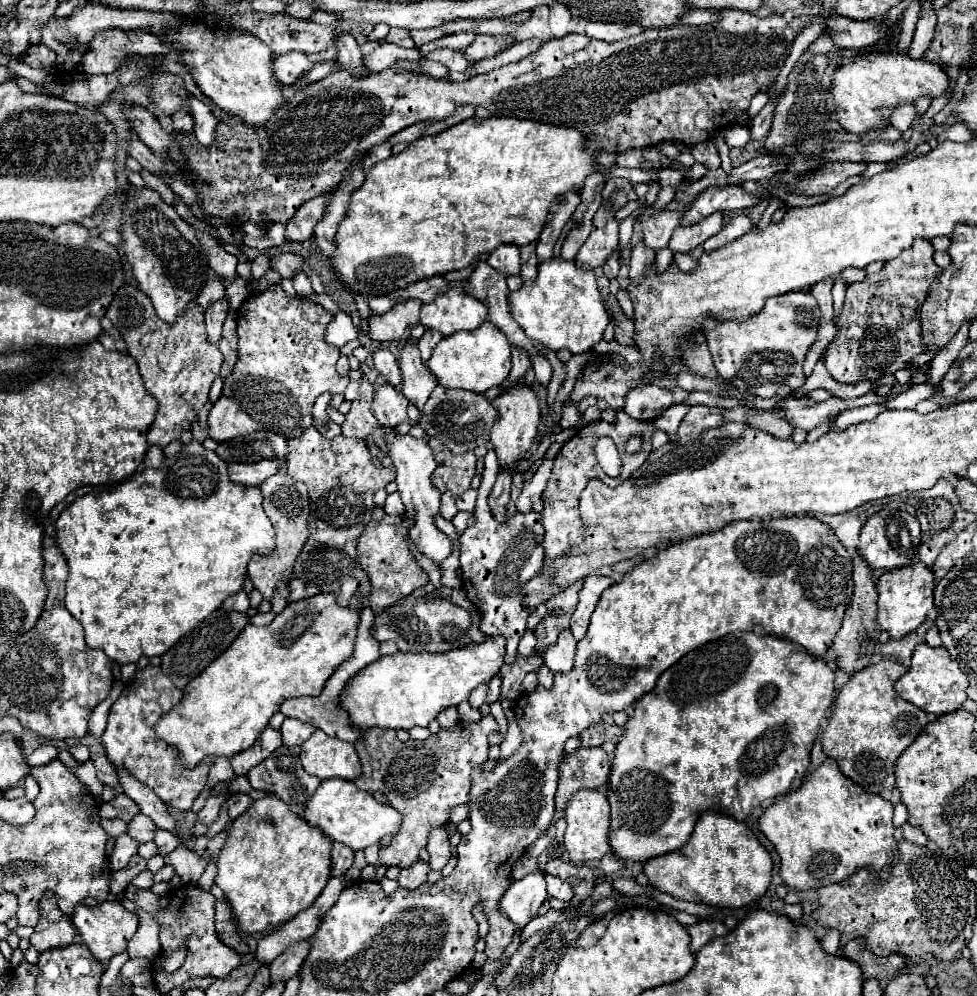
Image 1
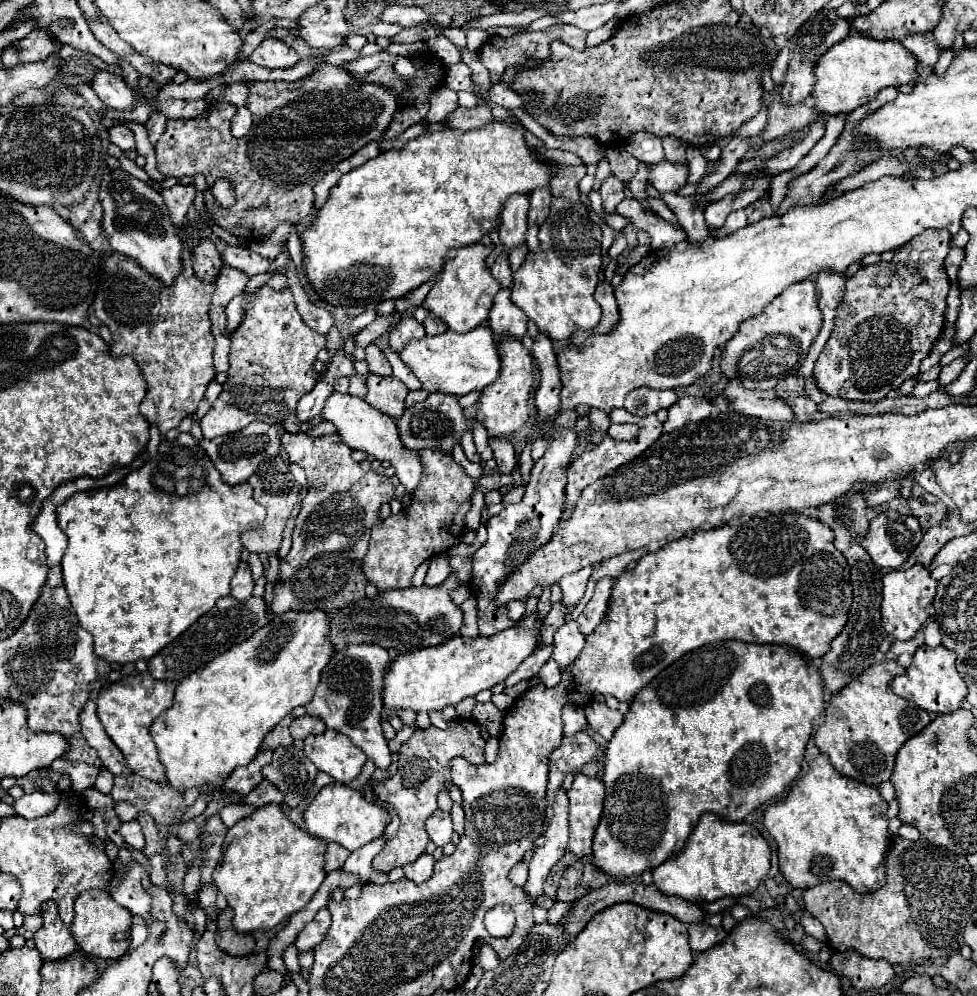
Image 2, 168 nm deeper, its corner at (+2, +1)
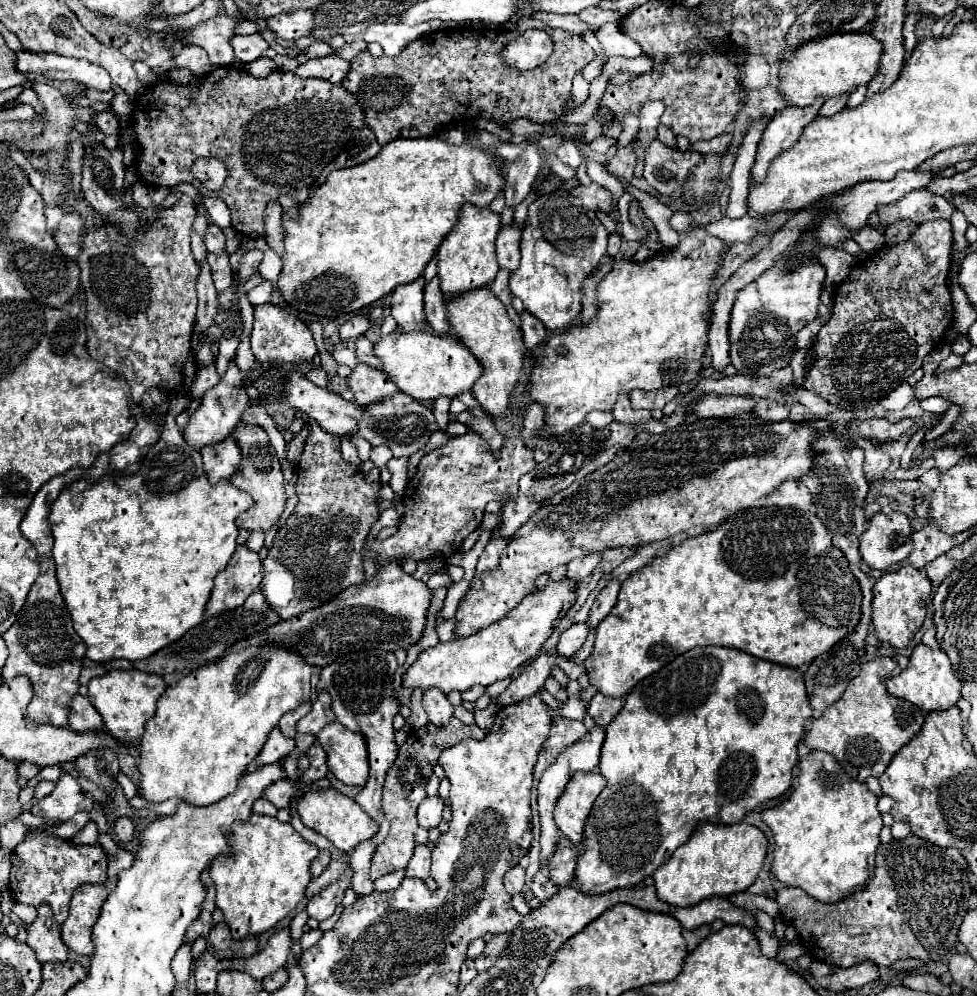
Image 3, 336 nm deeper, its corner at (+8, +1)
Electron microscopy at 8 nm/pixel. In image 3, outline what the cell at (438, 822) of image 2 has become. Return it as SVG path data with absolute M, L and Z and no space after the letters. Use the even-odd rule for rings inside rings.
M435 795L435 797L427 797L419 809L417 809L417 819L419 825L427 831L439 827L439 823L443 821L443 811L445 811L445 803Z

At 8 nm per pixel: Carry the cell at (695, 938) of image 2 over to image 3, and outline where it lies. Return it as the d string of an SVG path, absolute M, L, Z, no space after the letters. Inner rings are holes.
M709 925L699 927L699 929L695 929L695 931L687 931L687 929L685 929L685 931L683 931L683 937L685 937L685 941L687 941L687 949L693 951L709 933L711 933Z

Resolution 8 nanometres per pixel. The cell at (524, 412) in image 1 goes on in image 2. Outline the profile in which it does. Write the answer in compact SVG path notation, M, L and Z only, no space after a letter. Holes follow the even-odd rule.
M495 335L495 341L501 357L501 373L497 381L481 391L479 411L483 415L489 437L503 437L521 429L521 425L525 425L525 421L529 419L529 393L533 391L533 357L515 337Z

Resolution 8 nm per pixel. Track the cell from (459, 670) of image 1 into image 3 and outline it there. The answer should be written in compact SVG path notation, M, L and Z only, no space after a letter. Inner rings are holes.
M559 581L549 585L543 591L529 593L511 613L507 613L497 623L491 623L487 629L481 629L469 637L459 637L447 643L439 643L437 647L425 649L417 661L403 673L401 685L407 689L439 689L449 695L451 691L469 691L475 685L491 685L499 679L511 677L513 671L535 657L545 643L545 639L553 633L557 621L567 613L567 609L575 601L575 581Z

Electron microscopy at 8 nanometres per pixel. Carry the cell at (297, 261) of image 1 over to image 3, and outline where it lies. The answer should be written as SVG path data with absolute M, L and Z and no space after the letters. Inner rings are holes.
M209 225L205 235L205 245L209 253L227 253L225 249L225 235L217 225Z

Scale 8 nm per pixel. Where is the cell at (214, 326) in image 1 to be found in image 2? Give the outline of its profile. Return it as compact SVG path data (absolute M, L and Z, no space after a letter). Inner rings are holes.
M223 265L217 281L215 281L215 293L213 293L213 305L227 305L233 297L241 295L249 277L241 273L239 269L233 269L229 265Z

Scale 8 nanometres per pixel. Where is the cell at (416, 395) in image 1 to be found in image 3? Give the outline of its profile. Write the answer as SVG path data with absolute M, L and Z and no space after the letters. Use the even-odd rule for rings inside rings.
M419 277L413 283L395 287L391 295L391 317L397 321L397 327L403 333L417 333L423 329L423 287L425 281Z

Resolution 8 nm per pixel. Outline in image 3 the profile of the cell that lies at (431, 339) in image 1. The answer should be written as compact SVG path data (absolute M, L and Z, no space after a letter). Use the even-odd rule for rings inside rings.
M431 279L427 285L425 285L425 295L423 295L423 301L425 301L425 319L427 319L427 325L439 333L439 335L445 335L445 333L451 333L451 323L447 319L447 305L443 301L443 295L441 295L441 289L439 289L439 279Z

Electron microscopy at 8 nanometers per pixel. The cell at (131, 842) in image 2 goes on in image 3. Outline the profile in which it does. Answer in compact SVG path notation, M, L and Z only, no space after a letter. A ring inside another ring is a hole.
M119 817L113 831L115 831L119 843L129 843L135 835L135 827L133 827L133 821L129 817Z

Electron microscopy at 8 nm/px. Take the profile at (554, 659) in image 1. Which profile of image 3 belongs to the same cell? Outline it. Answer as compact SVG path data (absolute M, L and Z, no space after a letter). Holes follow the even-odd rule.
M583 623L571 625L567 631L563 631L563 635L557 643L557 653L563 655L563 657L575 655L583 647L583 643L587 639L587 633L589 633L589 629Z

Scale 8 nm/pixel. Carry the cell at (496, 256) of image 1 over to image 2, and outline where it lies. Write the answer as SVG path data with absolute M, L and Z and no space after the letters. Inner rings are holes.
M529 193L511 195L501 211L499 239L505 243L505 253L525 241L527 231L527 211L529 211Z

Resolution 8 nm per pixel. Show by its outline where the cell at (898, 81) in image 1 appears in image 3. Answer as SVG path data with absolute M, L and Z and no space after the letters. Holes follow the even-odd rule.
M835 33L819 41L809 41L781 63L781 93L791 105L807 107L815 99L851 95L859 85L867 85L879 73L883 45L869 33Z

